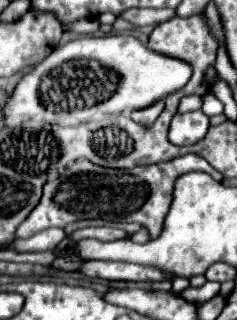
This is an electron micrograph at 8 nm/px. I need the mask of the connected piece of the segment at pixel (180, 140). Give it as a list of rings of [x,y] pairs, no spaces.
[[[202,110],[176,114],[170,122],[168,140],[176,146],[196,144],[206,136],[208,128],[210,128],[210,118]]]

